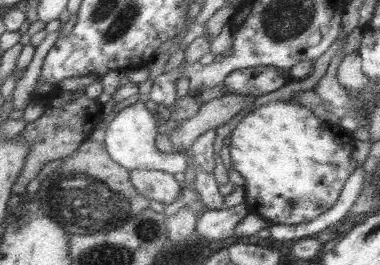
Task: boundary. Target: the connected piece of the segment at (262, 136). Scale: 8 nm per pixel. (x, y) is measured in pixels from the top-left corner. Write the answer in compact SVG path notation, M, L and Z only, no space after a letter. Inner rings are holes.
M275 101L261 105L241 118L228 137L232 168L244 181L247 211L271 224L307 223L325 213L354 171L351 132L317 118L299 104Z

